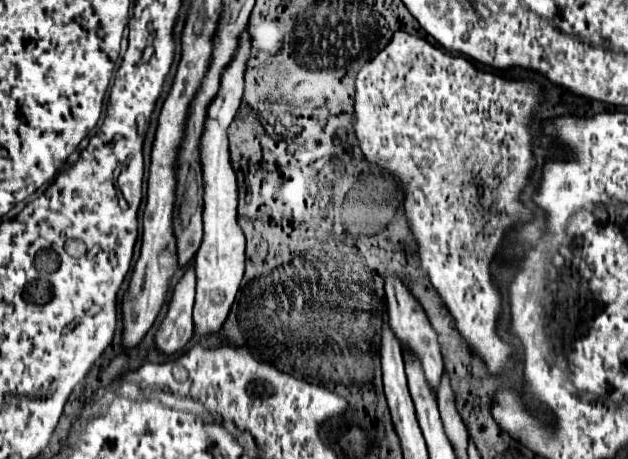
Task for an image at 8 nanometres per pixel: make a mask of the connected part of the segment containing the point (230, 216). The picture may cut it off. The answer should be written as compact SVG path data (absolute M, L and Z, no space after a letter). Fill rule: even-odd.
M249 29L239 37L239 49L231 59L231 65L223 69L221 87L207 107L205 127L199 141L199 157L203 169L203 241L195 255L195 271L197 271L197 297L193 307L193 331L195 335L211 335L223 327L227 313L235 301L239 291L243 269L245 269L245 237L237 223L237 175L229 157L229 141L227 129L235 119L235 113L241 105L243 89L245 89L245 69L251 51Z

